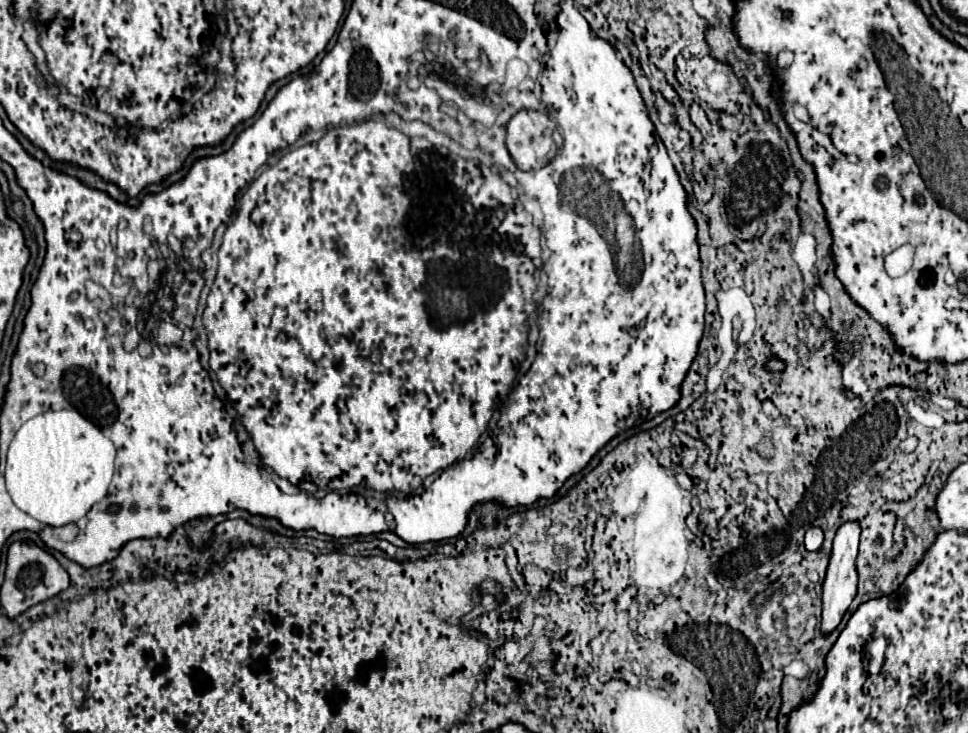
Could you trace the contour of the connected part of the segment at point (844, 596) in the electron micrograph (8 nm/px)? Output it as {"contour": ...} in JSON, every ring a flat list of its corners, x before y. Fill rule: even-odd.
{"contour":[[844,523,836,537,834,537,834,549,832,549,832,557,830,557,830,565,826,571,826,579,824,579,824,593,822,593,822,633,828,635,832,633,844,613,848,611,852,599,856,597,856,585,858,585,858,575,856,575,856,553,858,553,858,541,860,541,860,527,856,523]]}

